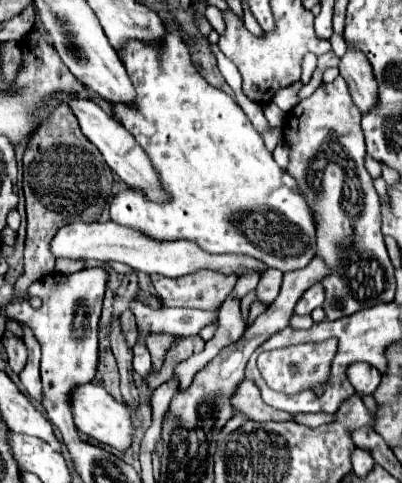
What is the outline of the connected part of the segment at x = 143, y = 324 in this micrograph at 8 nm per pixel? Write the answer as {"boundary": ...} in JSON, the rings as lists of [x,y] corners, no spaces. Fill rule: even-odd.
{"boundary":[[[132,301],[130,309],[136,315],[137,327],[140,329],[138,341],[144,341],[144,333],[172,333],[180,337],[198,335],[202,327],[218,319],[216,311],[198,311],[198,309],[150,309],[140,301]]]}

